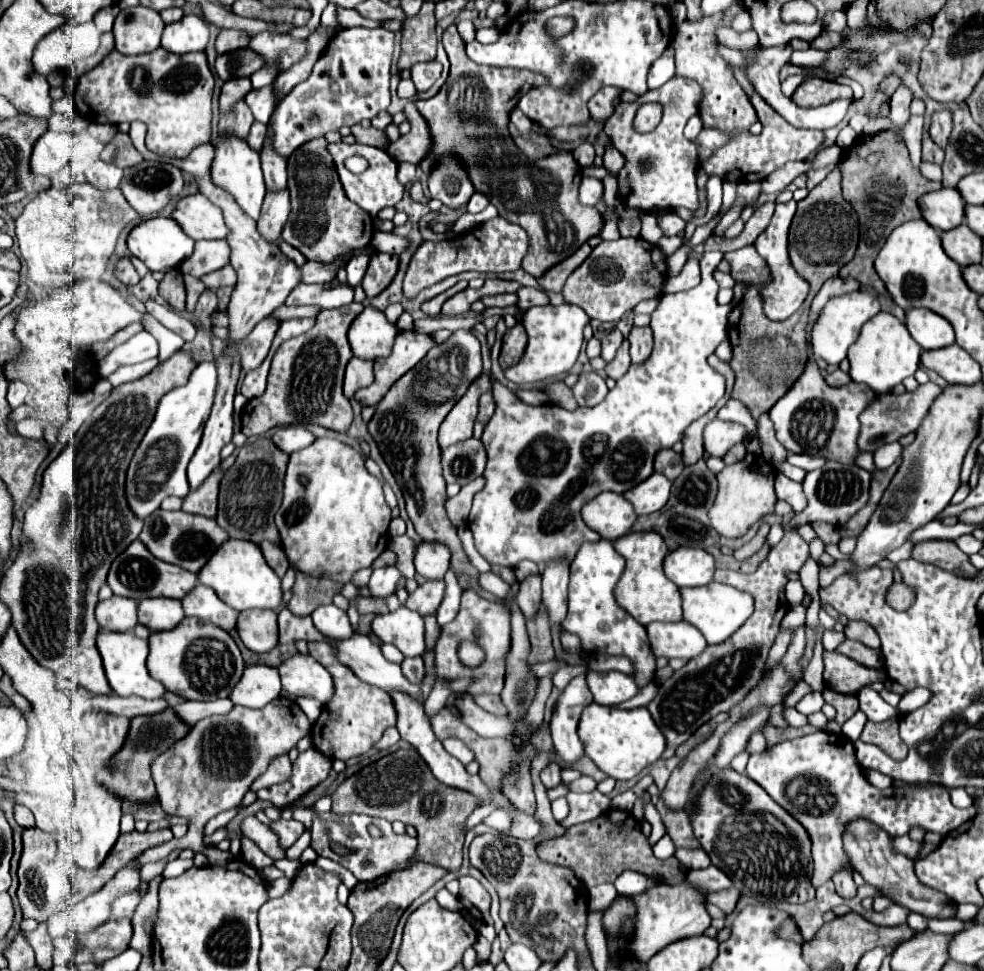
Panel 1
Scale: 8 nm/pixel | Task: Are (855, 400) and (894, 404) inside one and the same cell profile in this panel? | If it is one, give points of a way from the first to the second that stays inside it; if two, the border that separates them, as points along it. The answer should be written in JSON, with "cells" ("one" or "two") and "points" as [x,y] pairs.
{"cells":"two","points":[[862,452],[859,449],[857,443],[860,431],[859,417],[861,416],[861,413],[875,400],[876,394]]}

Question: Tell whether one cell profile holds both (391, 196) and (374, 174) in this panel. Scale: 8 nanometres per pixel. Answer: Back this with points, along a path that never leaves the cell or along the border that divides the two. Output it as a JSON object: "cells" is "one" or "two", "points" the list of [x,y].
{"cells":"one","points":[[389,190]]}

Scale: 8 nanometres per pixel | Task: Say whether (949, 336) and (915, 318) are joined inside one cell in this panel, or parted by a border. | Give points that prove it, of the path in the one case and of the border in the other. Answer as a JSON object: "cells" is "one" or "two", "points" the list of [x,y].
{"cells":"one","points":[[939,339]]}

